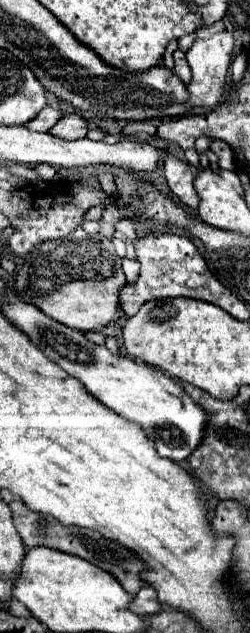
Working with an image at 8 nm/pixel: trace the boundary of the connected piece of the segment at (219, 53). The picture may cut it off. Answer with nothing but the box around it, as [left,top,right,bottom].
[187,32,233,108]

